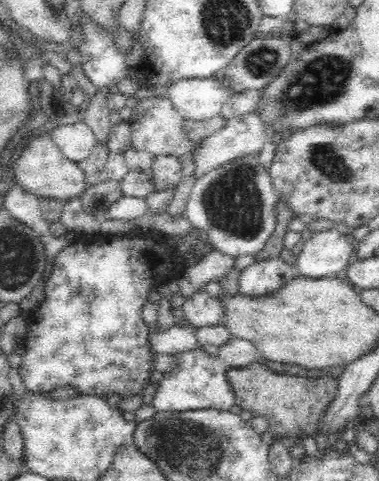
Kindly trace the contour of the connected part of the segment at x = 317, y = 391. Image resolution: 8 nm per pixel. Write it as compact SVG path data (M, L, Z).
M262 361L253 362L242 368L227 369L227 380L235 392L235 403L242 410L249 410L253 416L261 415L269 424L269 431L275 437L308 437L317 429L317 421L325 406L333 399L338 388L338 378L329 370L321 377L301 377L275 373L263 365Z

